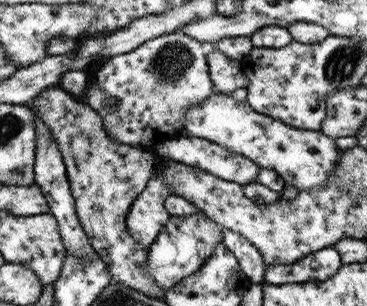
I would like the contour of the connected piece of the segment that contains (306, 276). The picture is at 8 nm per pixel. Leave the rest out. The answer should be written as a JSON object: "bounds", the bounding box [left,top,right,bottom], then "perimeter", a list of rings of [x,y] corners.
{"bounds":[263,248,343,285],"perimeter":[[[325,248],[296,260],[294,264],[267,267],[263,283],[286,285],[324,282],[335,276],[343,265],[341,254],[336,249]]]}

